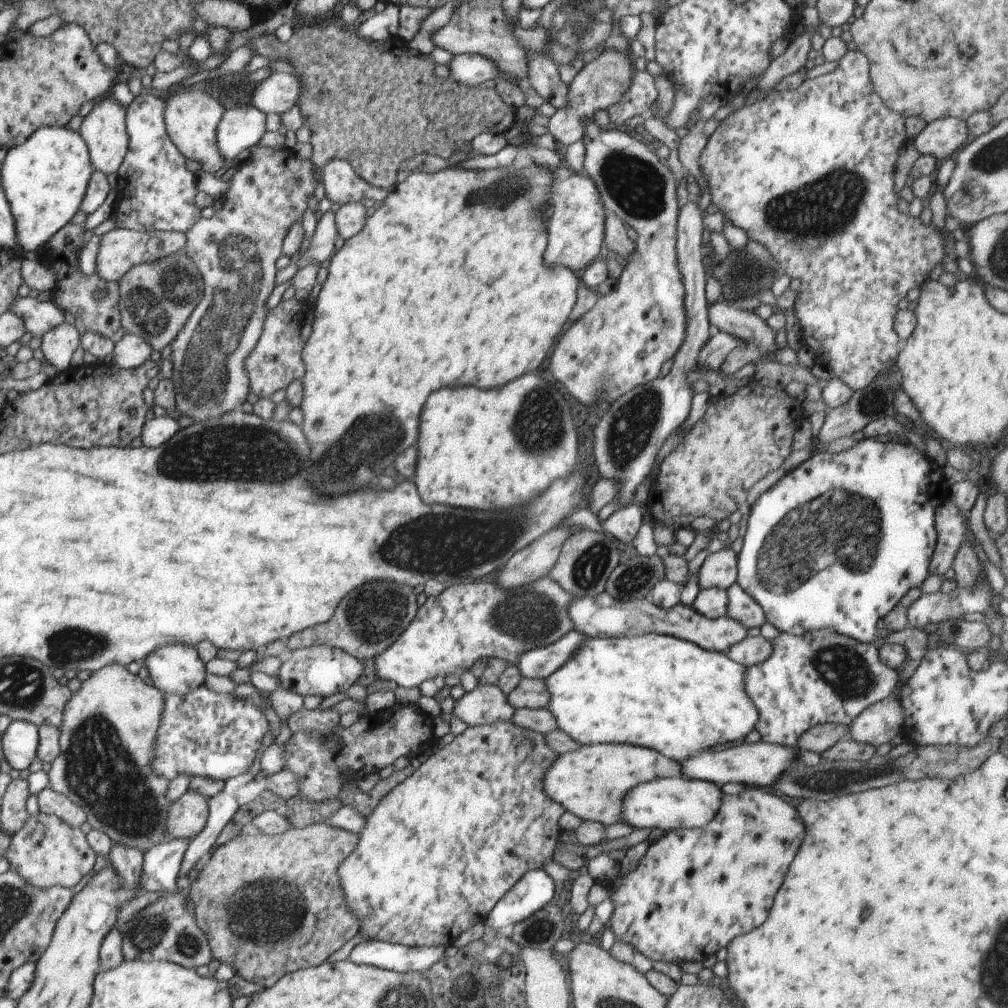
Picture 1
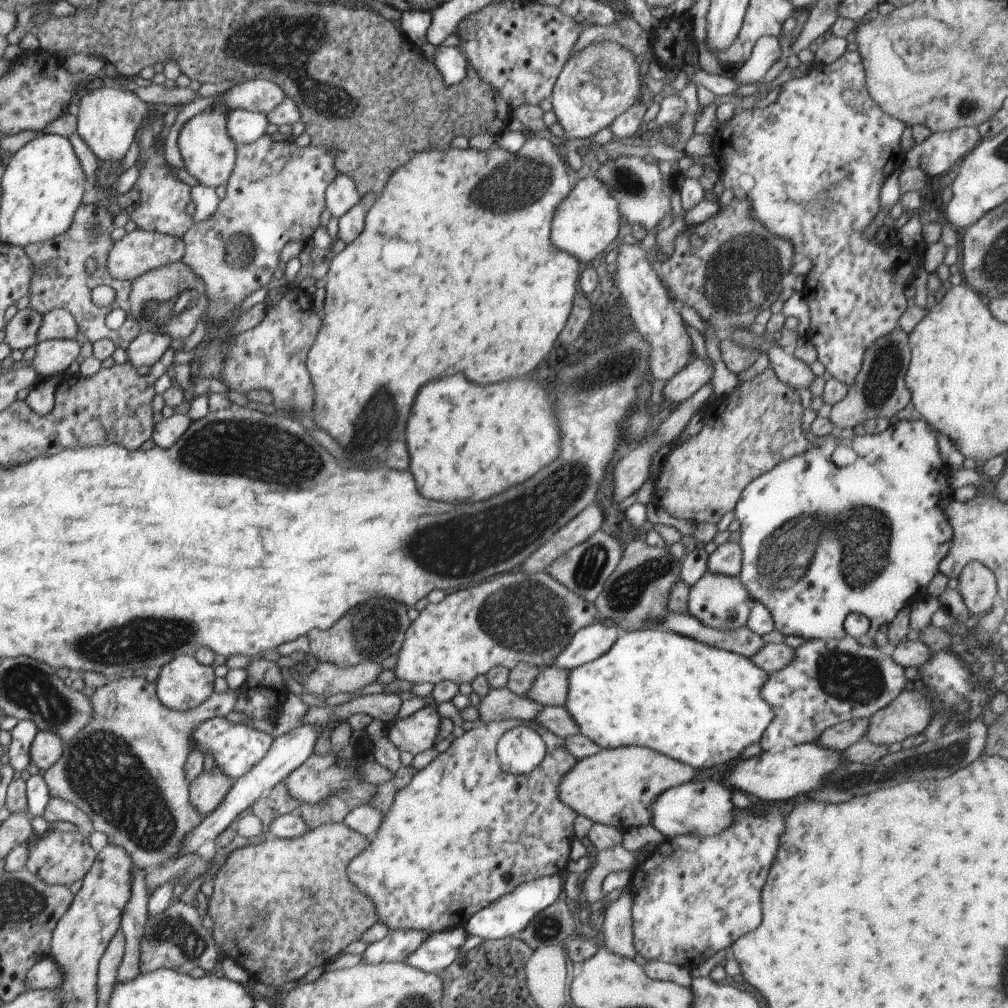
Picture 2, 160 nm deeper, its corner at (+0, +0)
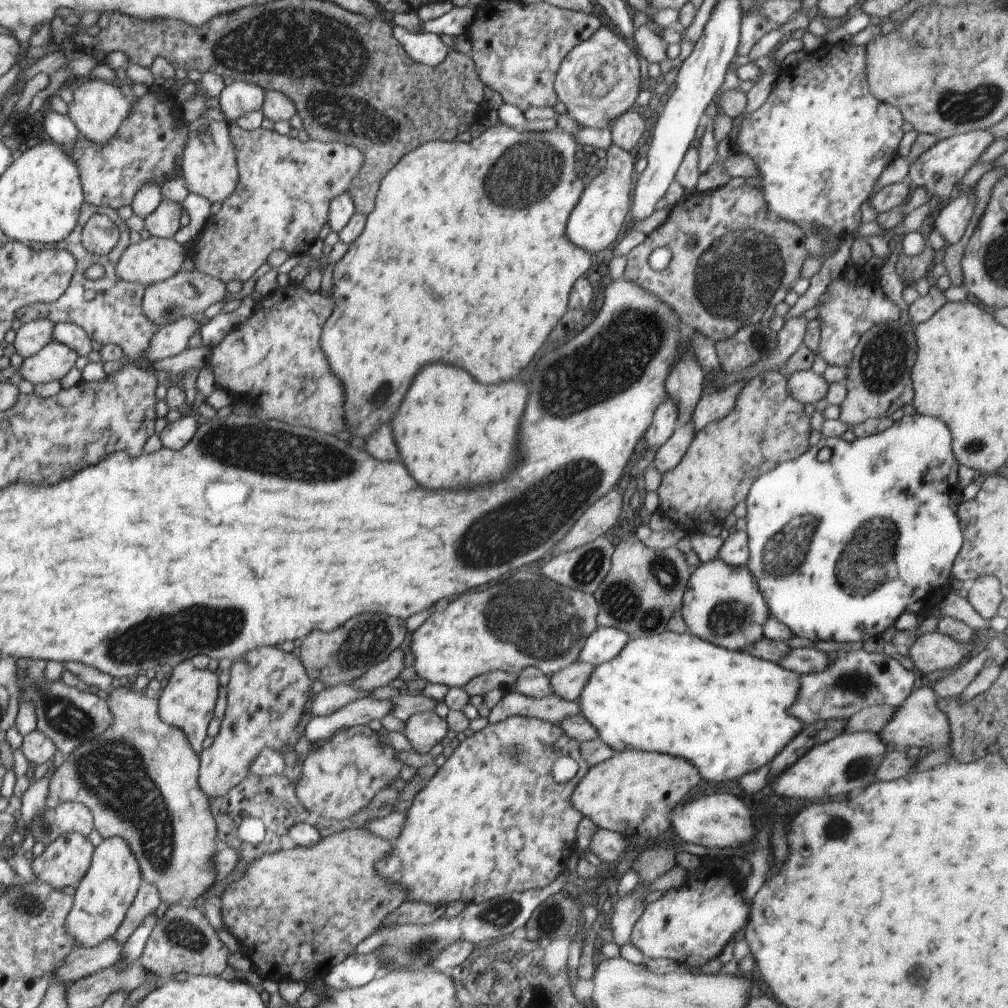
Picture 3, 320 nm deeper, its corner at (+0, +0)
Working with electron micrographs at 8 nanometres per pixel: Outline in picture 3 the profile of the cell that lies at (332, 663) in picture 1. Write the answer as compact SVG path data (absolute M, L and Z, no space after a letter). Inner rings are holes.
M401 649L393 650L385 661L368 669L361 677L355 680L352 688L374 691L380 686L388 686L398 677L404 668L404 652Z

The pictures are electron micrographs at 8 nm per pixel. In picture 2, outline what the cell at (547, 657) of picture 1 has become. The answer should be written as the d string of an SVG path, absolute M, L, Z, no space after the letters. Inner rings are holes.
M600 622L580 629L550 665L571 671L592 662L607 653L625 632L614 623Z

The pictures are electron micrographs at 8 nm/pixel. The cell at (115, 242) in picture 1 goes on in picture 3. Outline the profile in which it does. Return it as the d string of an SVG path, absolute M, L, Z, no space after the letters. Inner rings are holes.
M150 237L148 240L141 240L136 244L131 244L123 253L118 262L118 276L130 283L138 283L145 287L150 287L154 283L161 283L166 280L166 264L172 262L174 266L182 262L184 248L180 243L170 242L166 244L166 239L160 237Z

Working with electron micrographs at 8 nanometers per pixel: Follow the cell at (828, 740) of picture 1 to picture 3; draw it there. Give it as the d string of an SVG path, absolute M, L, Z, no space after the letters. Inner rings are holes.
M887 704L863 708L849 718L844 732L870 731L880 734L896 711L897 707L891 707Z

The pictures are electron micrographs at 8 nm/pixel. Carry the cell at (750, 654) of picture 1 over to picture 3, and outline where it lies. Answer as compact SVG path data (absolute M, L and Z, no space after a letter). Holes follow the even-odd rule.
M804 647L791 650L779 663L792 672L809 675L825 671L831 664L831 658L828 653Z

